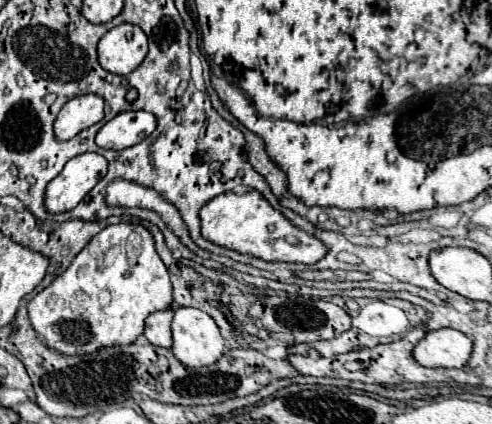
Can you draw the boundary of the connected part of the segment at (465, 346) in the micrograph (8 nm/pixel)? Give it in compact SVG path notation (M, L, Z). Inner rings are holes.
M452 328L426 332L414 346L412 356L426 368L464 368L472 354L472 340Z

